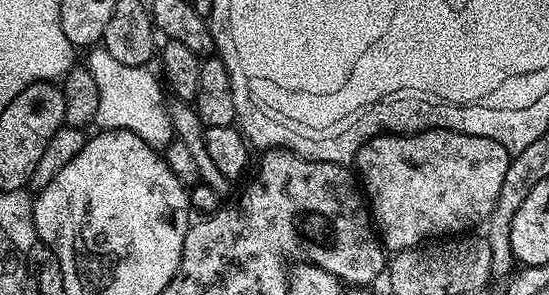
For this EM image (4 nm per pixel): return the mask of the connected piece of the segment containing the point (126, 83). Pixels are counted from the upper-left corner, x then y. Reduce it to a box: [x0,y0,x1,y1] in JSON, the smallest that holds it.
[86,46,174,150]

